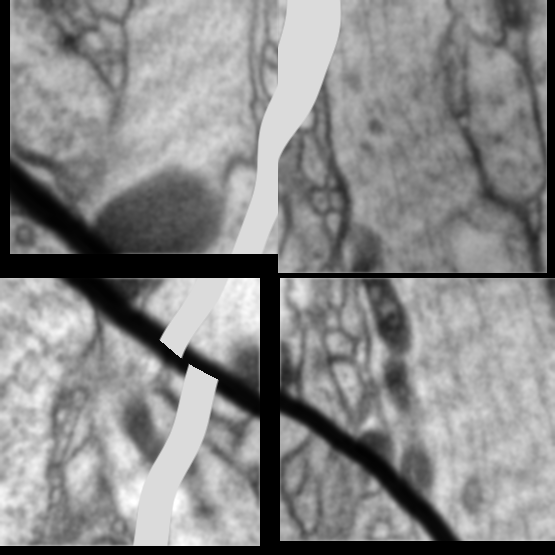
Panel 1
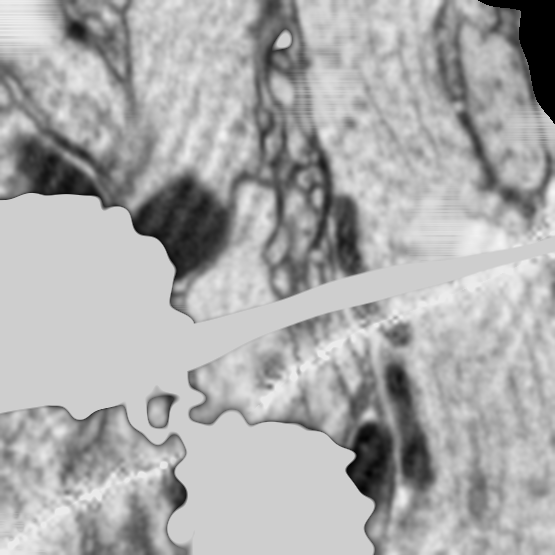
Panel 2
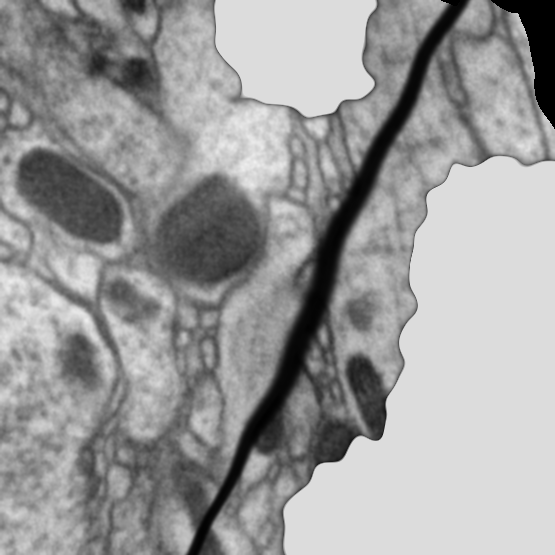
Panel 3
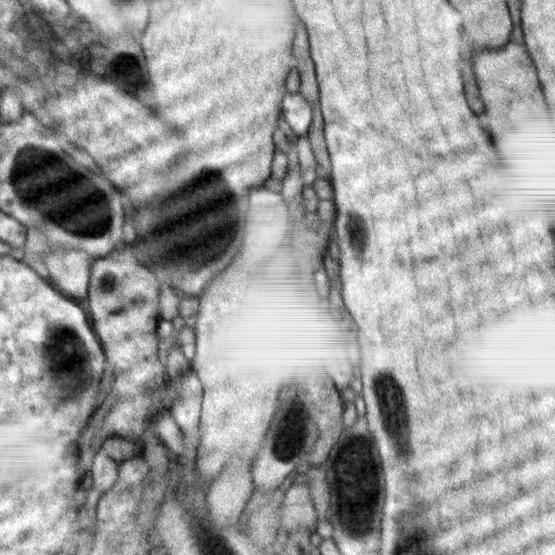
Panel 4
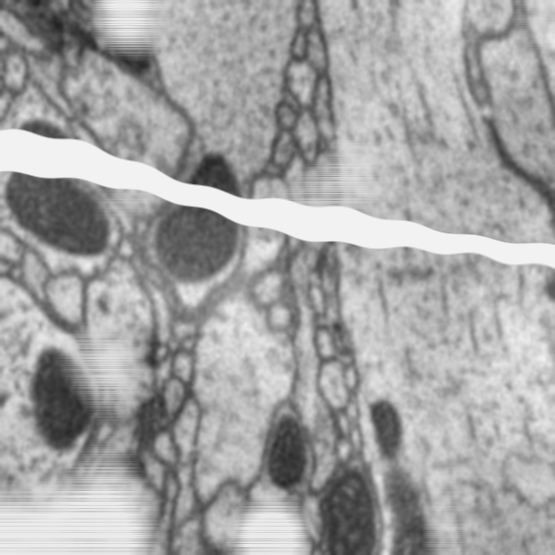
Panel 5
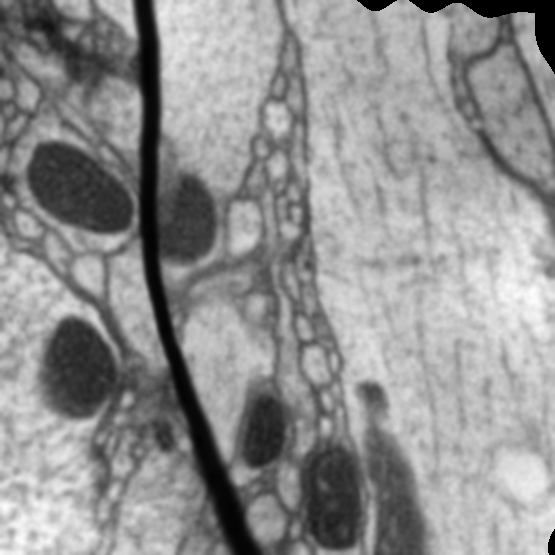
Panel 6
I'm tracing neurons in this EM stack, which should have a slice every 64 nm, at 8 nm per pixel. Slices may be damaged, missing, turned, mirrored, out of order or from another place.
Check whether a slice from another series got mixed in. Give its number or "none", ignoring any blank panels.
none

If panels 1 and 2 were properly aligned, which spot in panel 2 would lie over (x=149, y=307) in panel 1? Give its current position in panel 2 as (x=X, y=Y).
(x=193, y=286)

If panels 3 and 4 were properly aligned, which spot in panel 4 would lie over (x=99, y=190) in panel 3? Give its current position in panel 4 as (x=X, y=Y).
(x=92, y=186)

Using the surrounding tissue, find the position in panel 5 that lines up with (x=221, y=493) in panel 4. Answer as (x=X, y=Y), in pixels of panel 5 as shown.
(x=219, y=507)

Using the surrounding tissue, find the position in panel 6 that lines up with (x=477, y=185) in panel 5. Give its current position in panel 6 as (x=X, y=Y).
(x=468, y=191)

